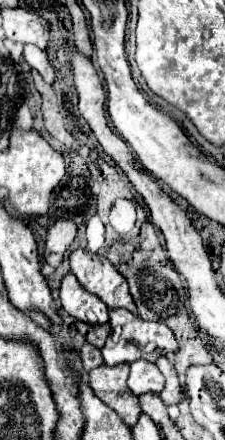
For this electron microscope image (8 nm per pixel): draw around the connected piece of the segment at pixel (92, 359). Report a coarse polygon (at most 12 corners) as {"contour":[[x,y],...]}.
{"contour":[[91,343],[81,347],[83,371],[103,363],[101,351]]}

